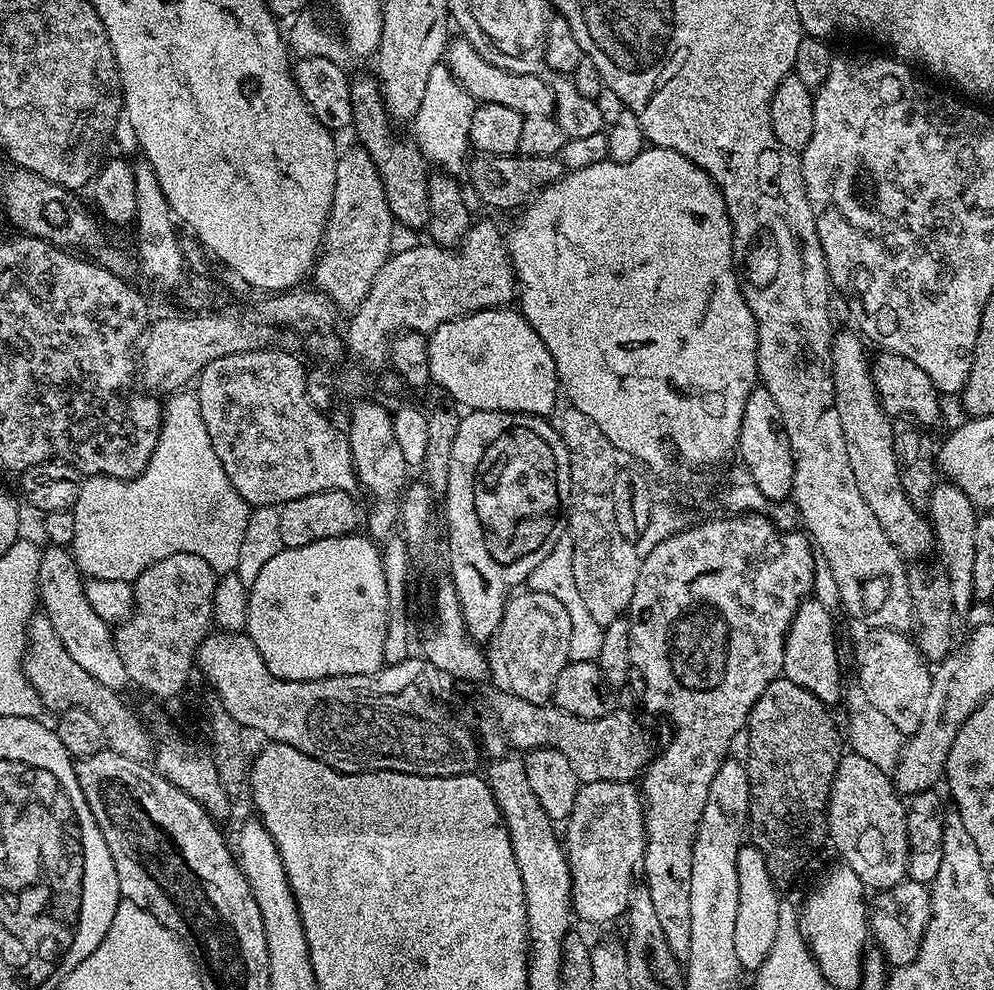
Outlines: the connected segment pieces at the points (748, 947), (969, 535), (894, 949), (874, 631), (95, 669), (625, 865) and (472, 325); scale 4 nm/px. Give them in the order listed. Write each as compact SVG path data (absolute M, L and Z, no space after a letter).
M751 846L741 847L738 854L738 922L734 922L734 954L738 954L738 962L745 973L755 974L766 962L766 954L770 954L770 948L774 946L774 937L778 931L778 910L782 903L779 896L778 885L772 879L770 870L757 848Z
M940 482L932 489L932 497L928 500L926 515L932 525L932 535L935 547L940 548L942 567L950 578L950 598L952 599L953 609L957 613L964 612L971 604L974 604L972 591L974 590L974 554L976 553L976 522L978 519L978 509L975 504L962 494L958 485L951 482Z
M906 878L894 886L877 891L875 896L876 901L871 901L870 904L870 936L874 944L876 940L875 947L884 953L889 965L893 969L898 969L903 964L909 964L918 954L924 931L932 917L932 894L929 885L919 884Z
M871 628L865 631L865 635L856 648L856 668L858 670L857 687L860 687L866 700L872 706L877 707L883 715L886 716L905 736L912 735L916 732L921 724L922 711L925 710L926 698L929 697L930 682L932 681L931 667L922 660L914 660L910 656L906 656L912 646L911 639L903 631L892 628Z
M49 543L41 551L38 578L36 579L36 591L38 604L43 615L50 618L50 626L58 633L62 646L70 653L70 658L90 674L98 682L102 682L104 688L120 690L126 684L122 658L118 658L118 646L113 629L94 614L94 610L88 604L84 593L85 581L76 564L76 557L68 548L59 548L56 544Z
M622 780L581 783L566 820L568 829L563 829L562 843L572 868L573 913L588 924L621 919L644 863L644 806L637 785Z
M501 306L498 308L487 308L481 312L472 312L469 316L459 316L456 320L447 320L445 324L440 324L427 337L428 342L428 365L430 366L430 374L432 375L431 383L437 384L440 388L445 388L454 399L460 404L465 404L465 409L475 410L478 412L521 412L527 416L537 418L548 418L553 414L556 408L556 392L561 391L560 379L556 376L556 363L550 354L550 350L546 350L546 342L542 342L542 338L534 330L534 326L530 326L530 322L526 322L526 318L520 311L512 306Z

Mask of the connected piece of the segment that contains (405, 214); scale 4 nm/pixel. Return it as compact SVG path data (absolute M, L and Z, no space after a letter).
M375 75L360 76L351 81L350 102L352 103L351 127L356 128L359 147L365 148L378 166L382 186L386 190L392 219L397 225L420 230L428 223L428 178L430 165L420 153L415 139L399 136L392 127L394 121L388 115L384 99L380 93L380 84Z

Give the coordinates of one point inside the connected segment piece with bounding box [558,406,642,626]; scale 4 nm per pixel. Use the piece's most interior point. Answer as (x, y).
(606, 565)

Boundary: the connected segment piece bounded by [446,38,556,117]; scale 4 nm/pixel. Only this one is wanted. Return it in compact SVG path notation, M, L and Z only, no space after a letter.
M456 38L446 48L446 65L452 77L460 83L472 99L481 104L497 104L510 106L510 110L518 110L518 114L526 116L552 116L556 110L556 97L552 95L552 84L543 80L540 74L516 74L510 70L502 70L490 62L483 60L463 38Z

